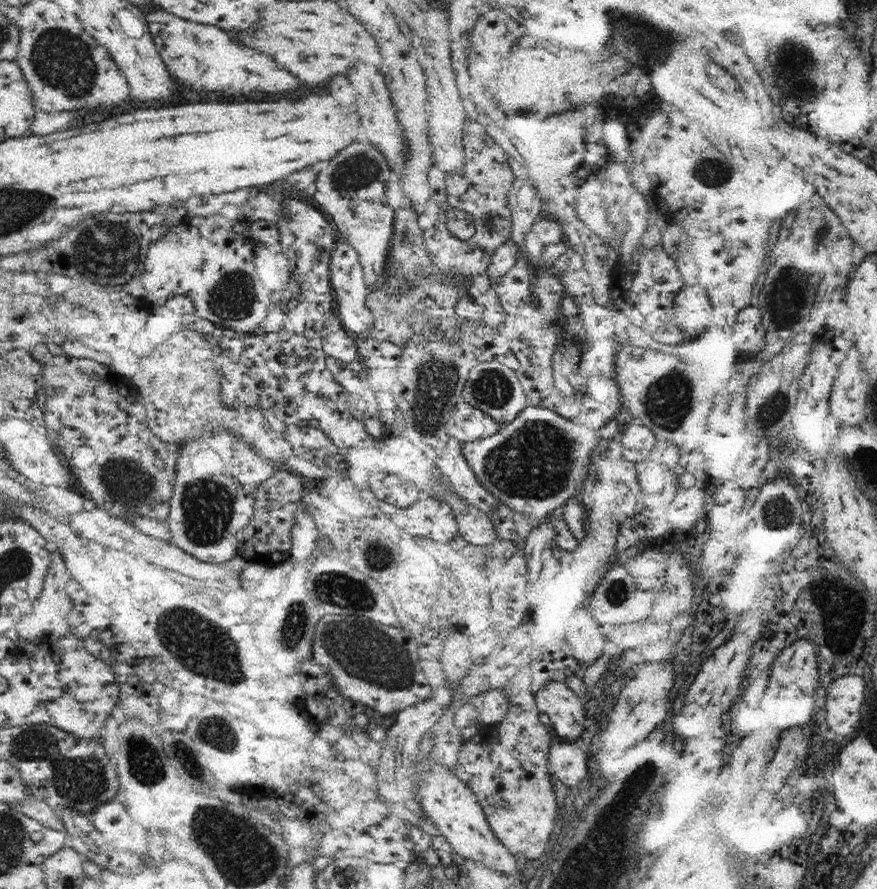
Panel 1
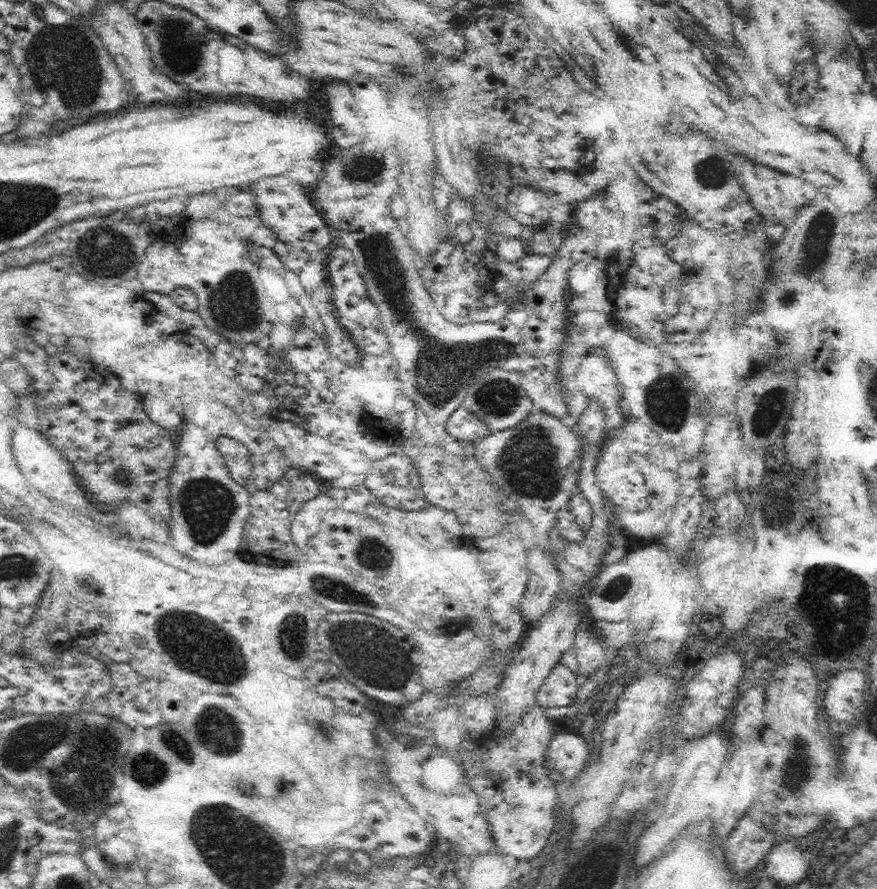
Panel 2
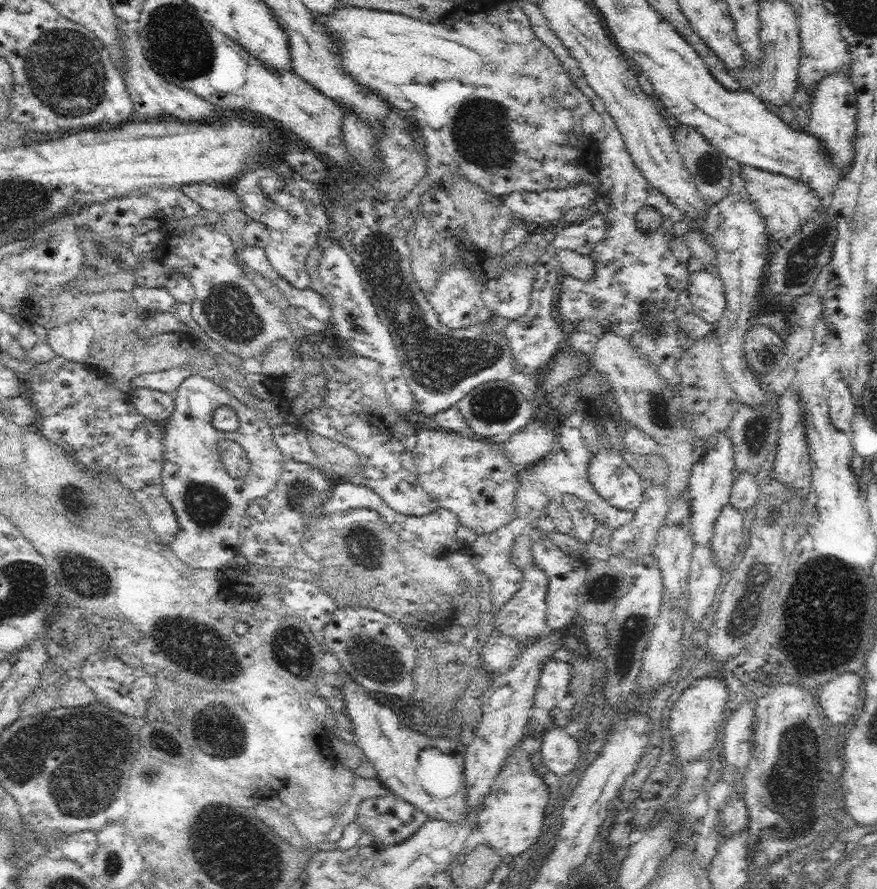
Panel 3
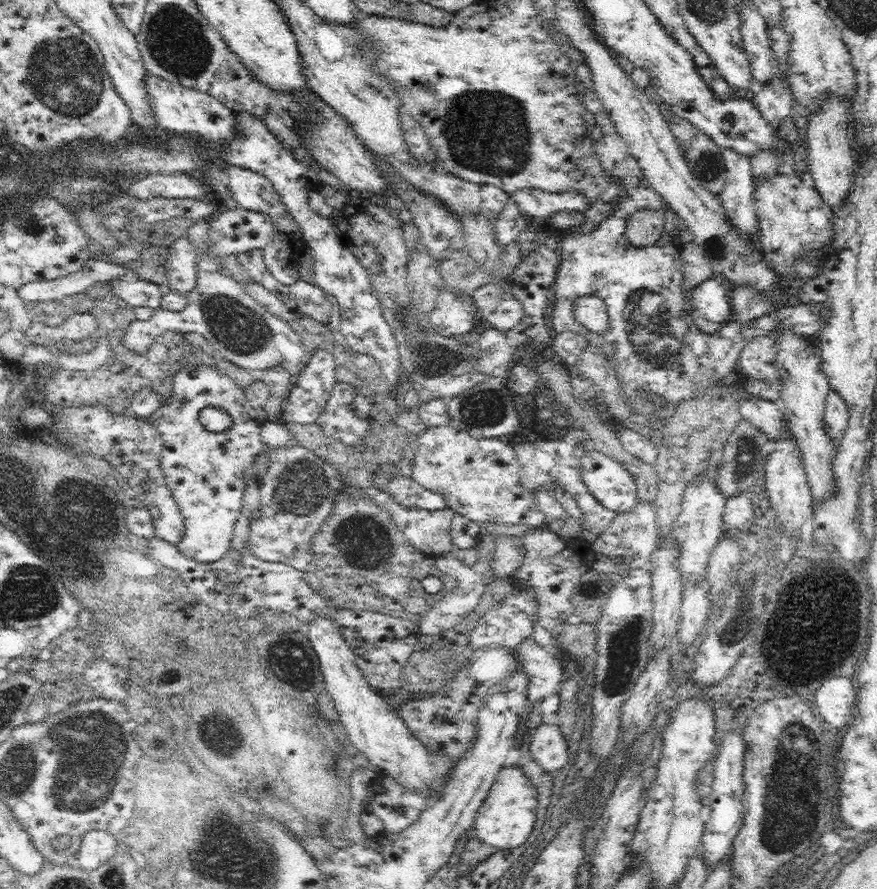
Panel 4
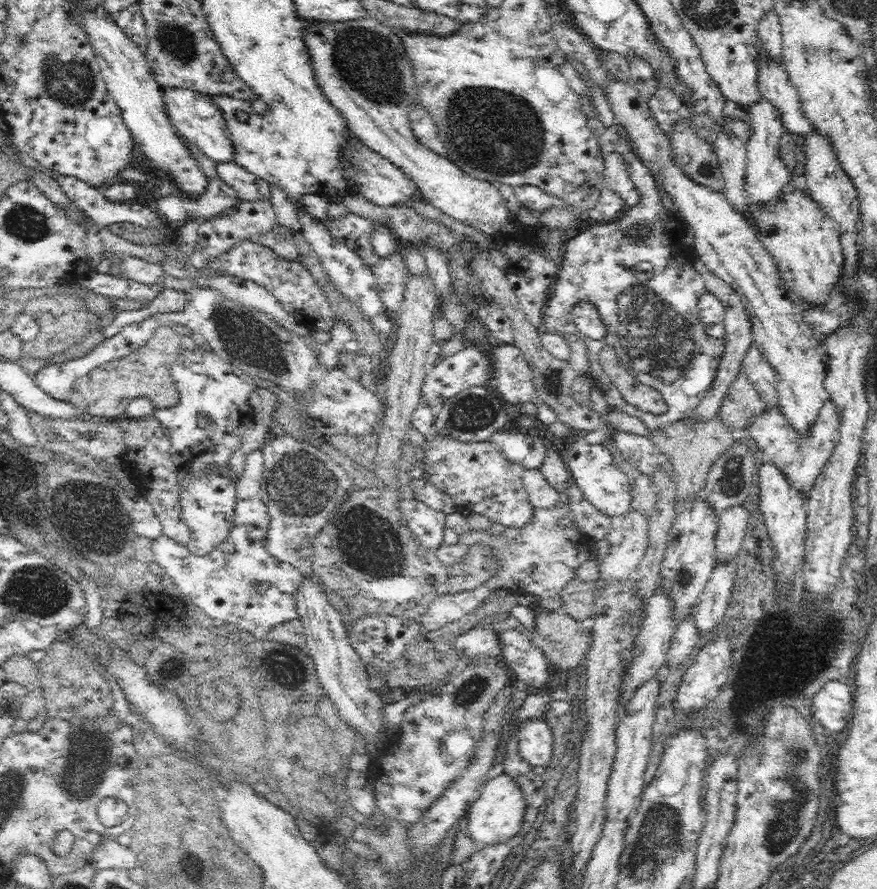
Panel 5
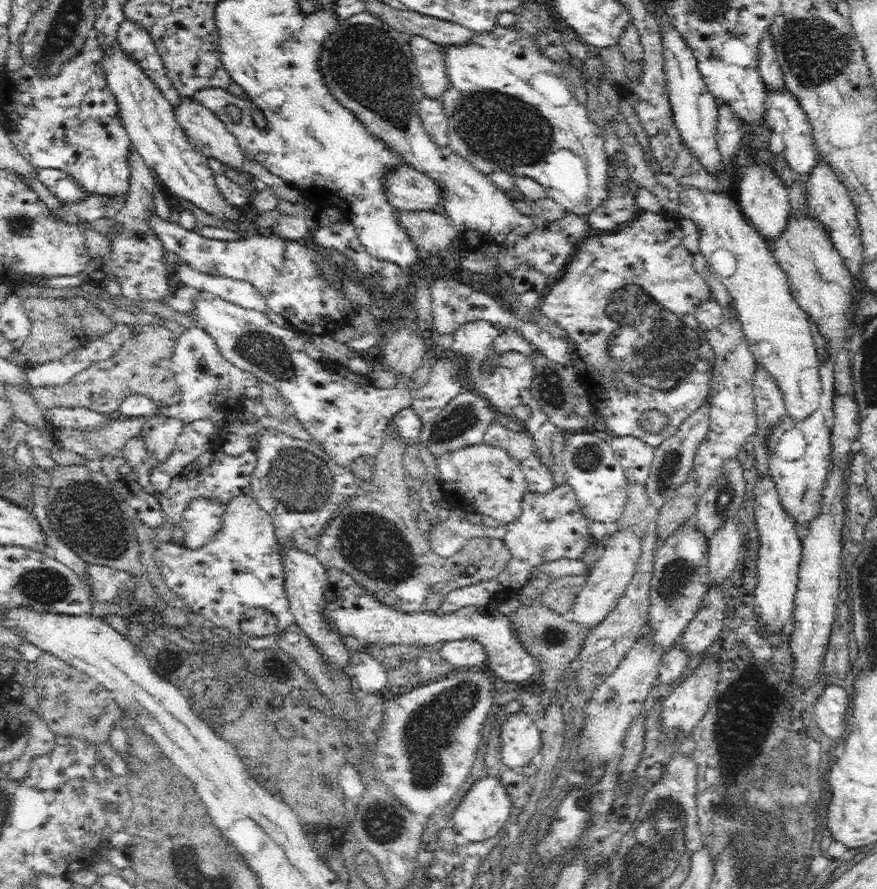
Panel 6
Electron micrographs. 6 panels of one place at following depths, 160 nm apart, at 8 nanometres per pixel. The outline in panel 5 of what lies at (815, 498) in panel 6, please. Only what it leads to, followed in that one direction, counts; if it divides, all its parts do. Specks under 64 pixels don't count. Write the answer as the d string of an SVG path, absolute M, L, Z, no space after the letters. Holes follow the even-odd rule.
M829 399L822 406L811 432L806 436L797 436L778 407L767 408L763 414L756 417L756 420L750 424L746 434L751 438L756 448L761 450L767 463L782 471L790 485L794 489L800 489L805 498L807 492L814 486L822 468L830 460L834 446L838 444L840 427L838 417L839 409Z

